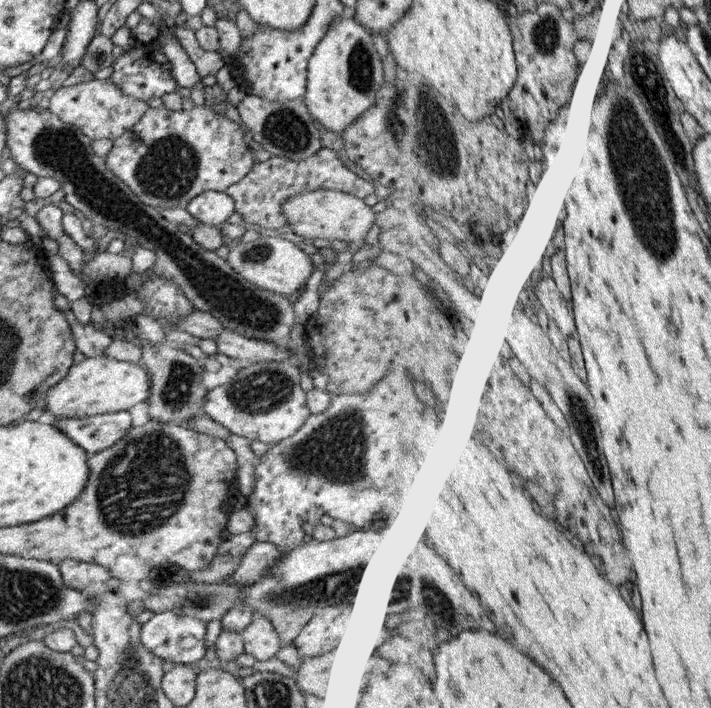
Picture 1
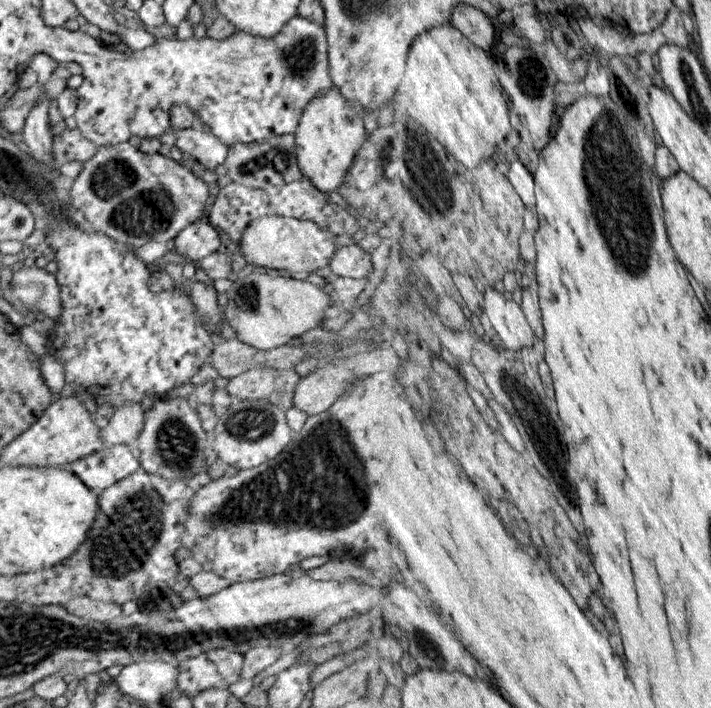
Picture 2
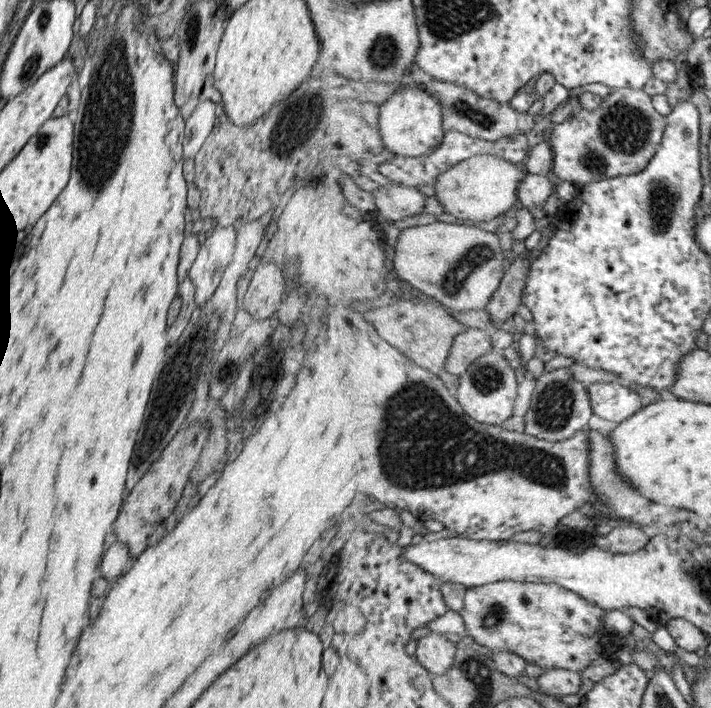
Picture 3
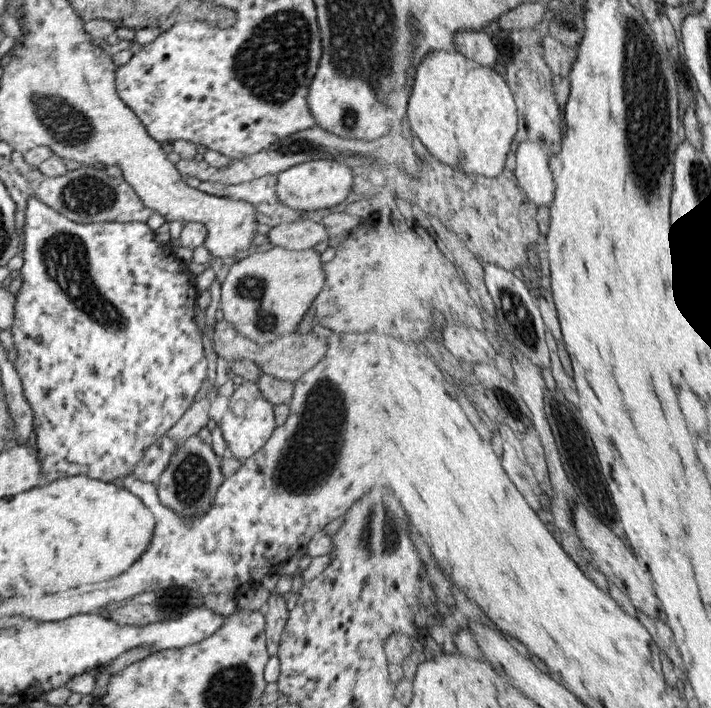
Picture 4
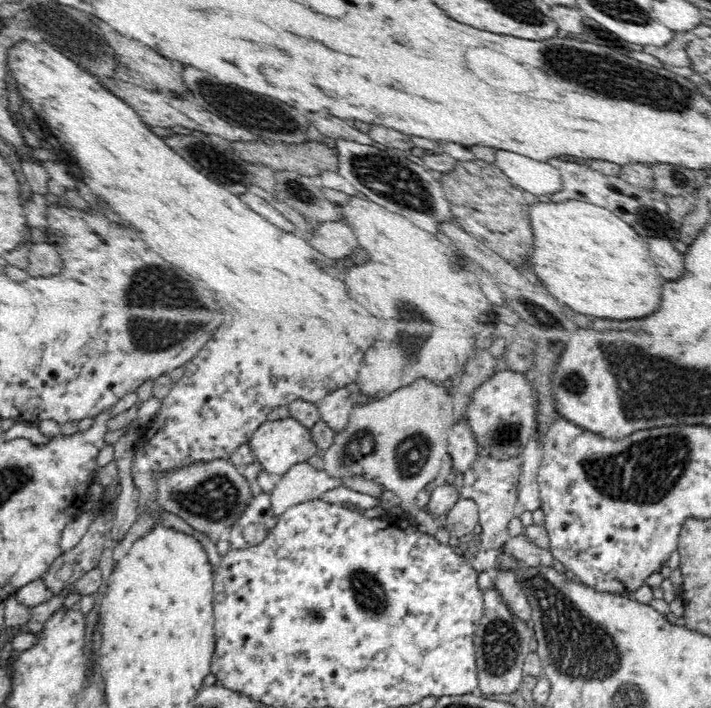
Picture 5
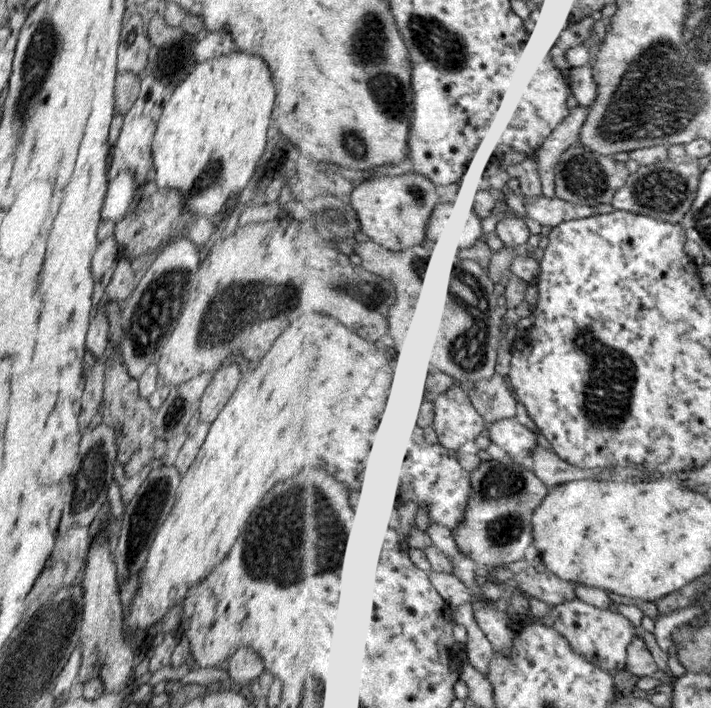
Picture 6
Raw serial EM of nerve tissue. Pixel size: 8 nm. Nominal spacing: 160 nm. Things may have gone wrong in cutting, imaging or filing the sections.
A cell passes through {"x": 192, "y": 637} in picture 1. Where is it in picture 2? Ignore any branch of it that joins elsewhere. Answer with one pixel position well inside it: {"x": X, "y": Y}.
{"x": 146, "y": 682}

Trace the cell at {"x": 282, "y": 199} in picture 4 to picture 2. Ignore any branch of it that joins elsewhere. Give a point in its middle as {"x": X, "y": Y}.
{"x": 330, "y": 131}

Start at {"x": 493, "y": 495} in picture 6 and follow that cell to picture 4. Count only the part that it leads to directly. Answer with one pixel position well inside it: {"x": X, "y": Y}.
{"x": 188, "y": 485}

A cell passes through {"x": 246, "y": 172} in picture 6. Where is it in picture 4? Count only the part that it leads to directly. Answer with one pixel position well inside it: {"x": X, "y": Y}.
{"x": 461, "y": 113}

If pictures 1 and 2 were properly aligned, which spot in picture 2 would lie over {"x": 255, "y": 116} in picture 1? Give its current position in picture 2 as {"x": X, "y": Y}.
{"x": 237, "y": 146}

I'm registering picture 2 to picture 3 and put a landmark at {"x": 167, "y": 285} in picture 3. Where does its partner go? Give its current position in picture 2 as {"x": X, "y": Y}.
{"x": 566, "y": 359}

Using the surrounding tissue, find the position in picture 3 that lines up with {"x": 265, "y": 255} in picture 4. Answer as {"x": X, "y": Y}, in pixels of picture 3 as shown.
{"x": 455, "y": 226}

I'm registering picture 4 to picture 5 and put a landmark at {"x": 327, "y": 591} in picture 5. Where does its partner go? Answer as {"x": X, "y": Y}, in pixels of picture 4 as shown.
{"x": 122, "y": 373}

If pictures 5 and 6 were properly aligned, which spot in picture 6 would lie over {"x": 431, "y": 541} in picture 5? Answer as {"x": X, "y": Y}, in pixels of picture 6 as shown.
{"x": 539, "y": 256}

